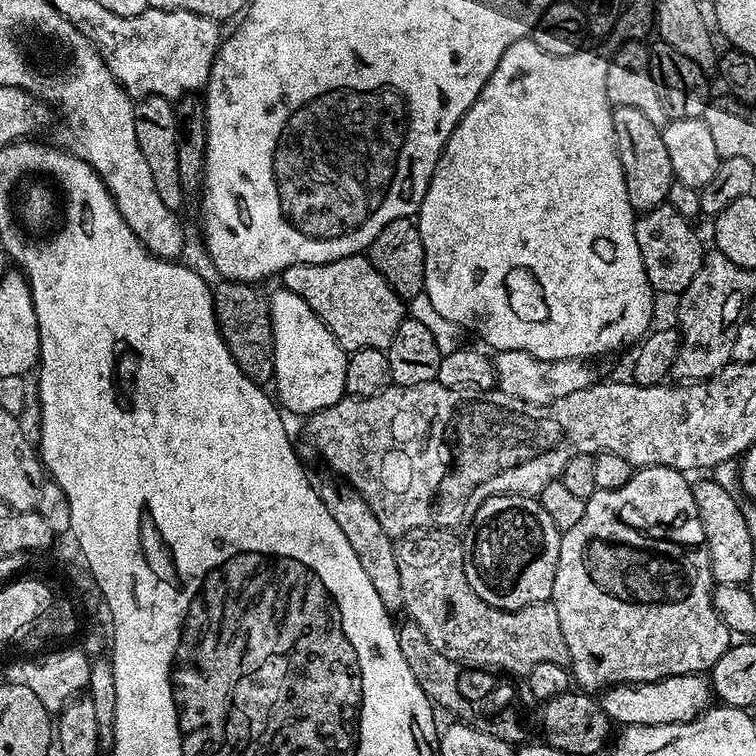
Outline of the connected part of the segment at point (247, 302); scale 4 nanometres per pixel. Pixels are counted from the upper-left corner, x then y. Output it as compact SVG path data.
M224 280L212 288L212 301L216 325L234 358L238 370L255 384L267 385L272 380L272 319L268 309L268 296L259 292L256 284L243 284L237 280Z

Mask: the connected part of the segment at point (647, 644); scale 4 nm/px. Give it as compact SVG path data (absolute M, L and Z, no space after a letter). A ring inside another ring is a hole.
M659 464L649 468L636 468L630 482L626 486L618 486L614 490L597 488L594 495L584 502L584 513L579 522L570 526L570 530L562 533L560 538L560 553L554 574L554 590L550 603L558 610L558 622L562 626L562 638L566 638L568 664L570 675L581 689L596 694L605 688L613 688L616 684L641 684L654 682L671 676L682 674L704 674L726 654L726 650L733 643L733 633L718 618L712 601L712 559L708 556L704 545L704 527L702 518L698 514L696 499L692 493L693 485L688 484L689 477L676 468L667 468Z

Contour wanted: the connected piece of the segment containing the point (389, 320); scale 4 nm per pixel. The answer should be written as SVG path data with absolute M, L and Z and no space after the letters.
M364 254L338 258L325 264L290 266L282 273L282 284L300 296L307 311L325 324L332 337L349 353L359 348L387 350L394 334L398 334L398 326L406 318L405 301Z

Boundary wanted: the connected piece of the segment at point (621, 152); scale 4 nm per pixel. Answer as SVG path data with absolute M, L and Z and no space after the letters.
M634 106L613 107L614 138L616 153L622 162L622 174L626 178L626 194L630 198L632 211L643 214L657 208L668 199L668 191L673 182L670 153L666 151L666 142L662 142L662 131L641 114Z

